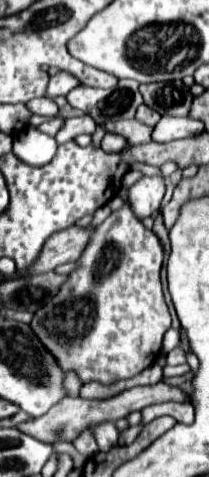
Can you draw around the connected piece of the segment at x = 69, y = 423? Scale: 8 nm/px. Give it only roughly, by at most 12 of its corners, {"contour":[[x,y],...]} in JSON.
{"contour":[[163,381],[111,399],[65,397],[17,429],[43,443],[73,443],[89,425],[147,405],[191,401]]}

